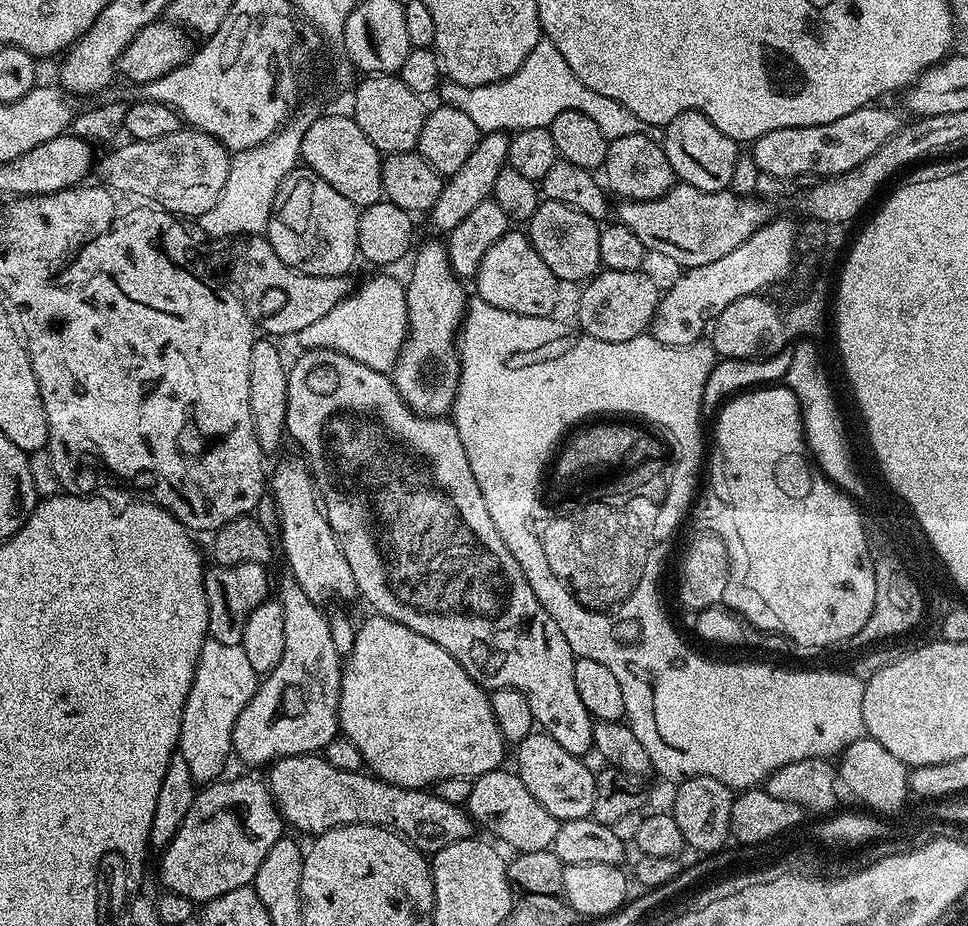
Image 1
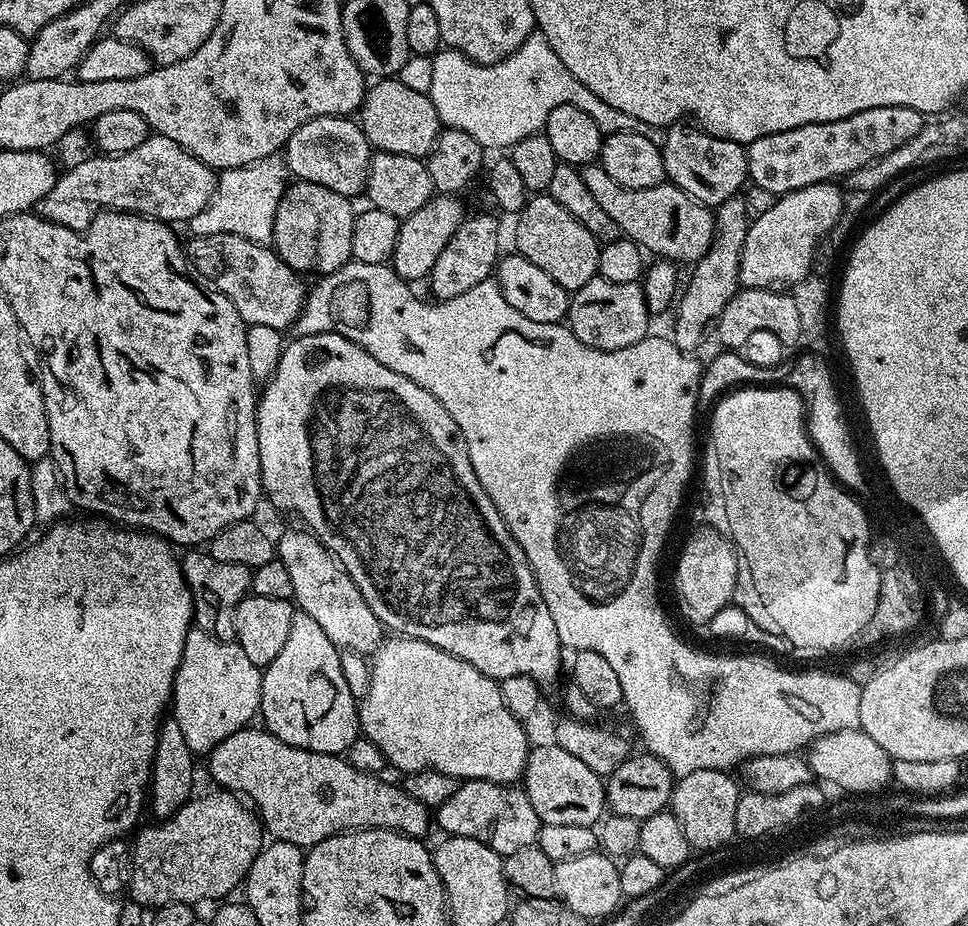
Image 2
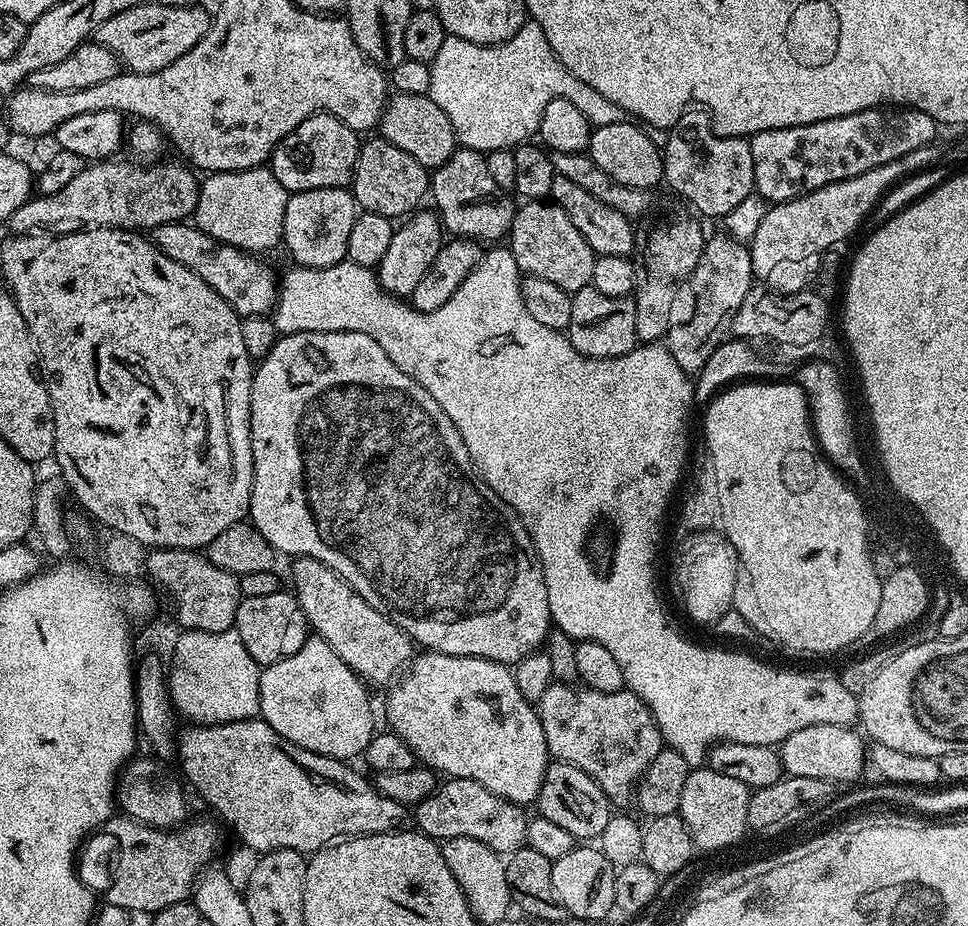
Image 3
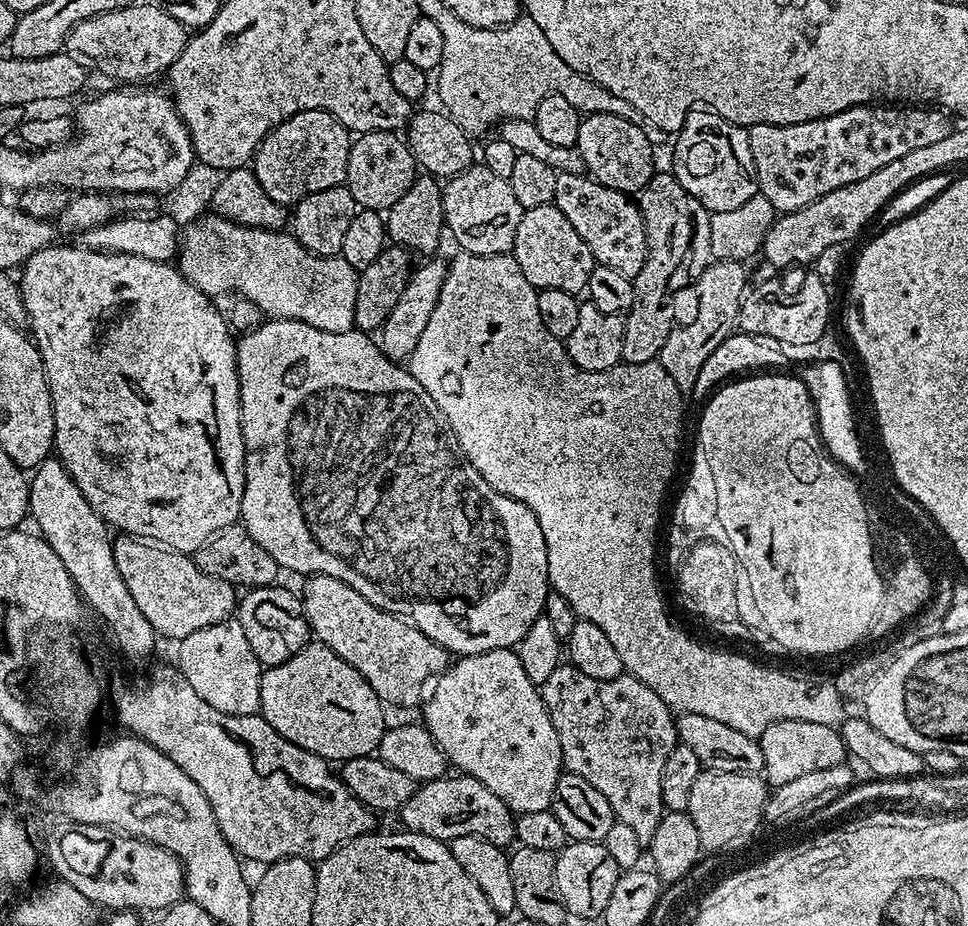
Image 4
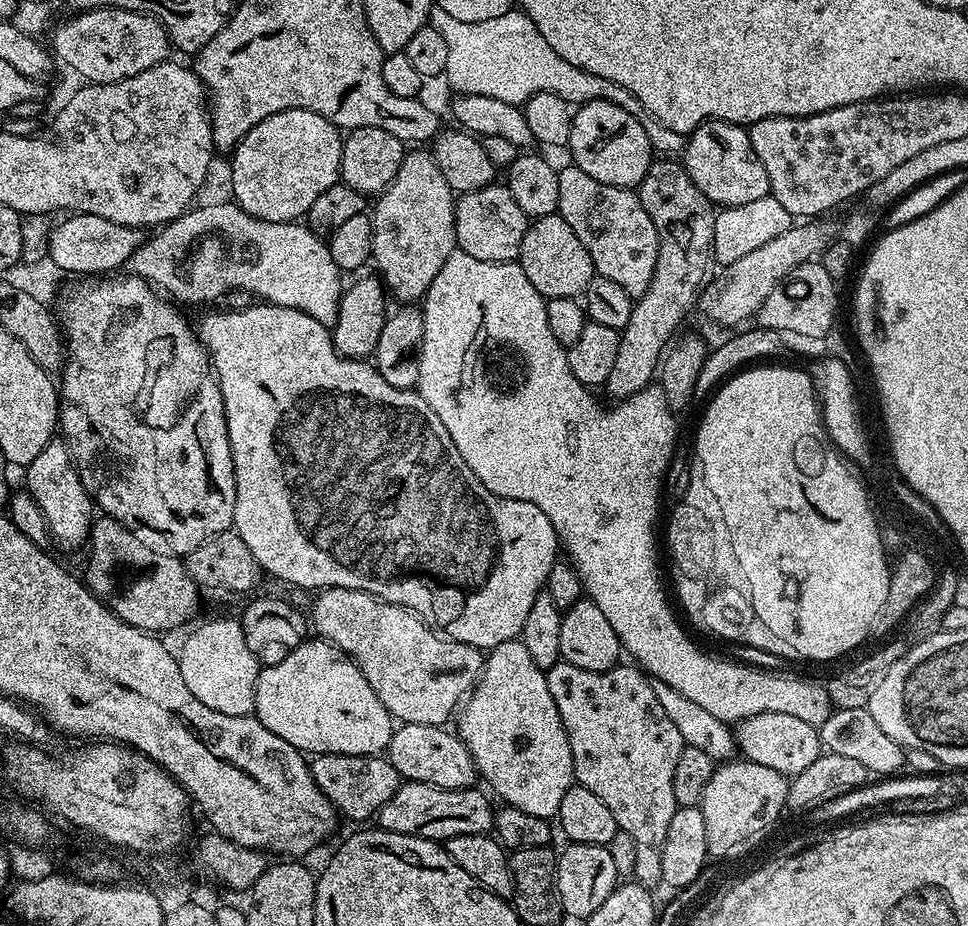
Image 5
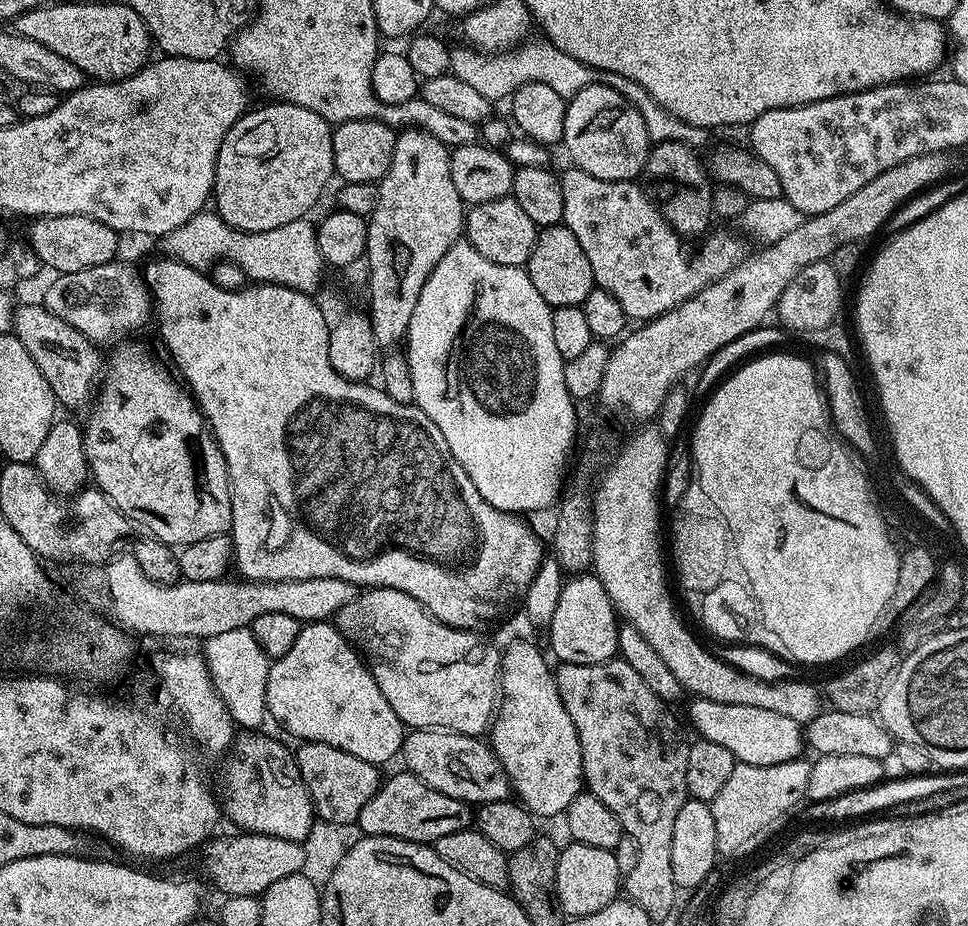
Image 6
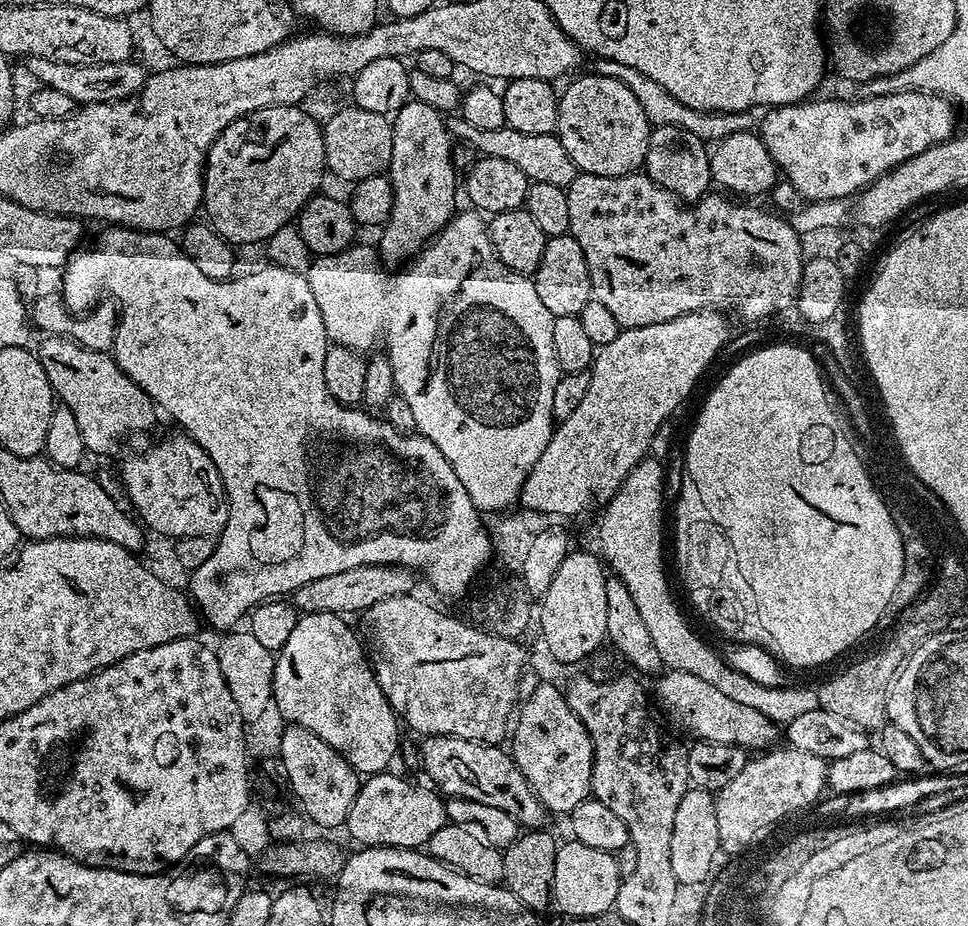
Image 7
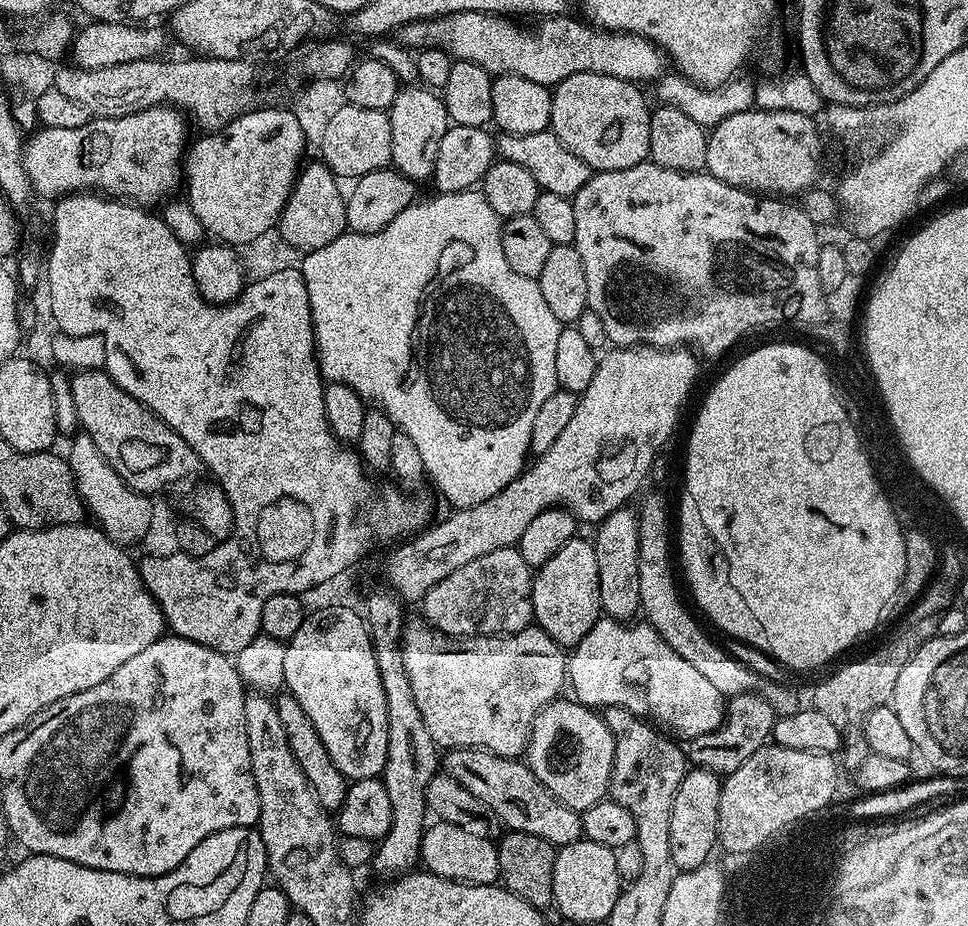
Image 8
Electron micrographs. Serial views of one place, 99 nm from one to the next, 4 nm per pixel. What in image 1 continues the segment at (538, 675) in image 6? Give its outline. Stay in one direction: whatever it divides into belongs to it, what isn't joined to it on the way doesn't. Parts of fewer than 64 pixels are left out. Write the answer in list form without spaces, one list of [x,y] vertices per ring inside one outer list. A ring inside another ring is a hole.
[[[372,614],[369,617],[364,625],[360,624],[356,629],[353,652],[346,658],[340,678],[340,732],[346,738],[350,738],[350,742],[354,742],[354,746],[358,746],[367,771],[379,780],[385,780],[394,786],[427,789],[446,778],[458,778],[459,776],[475,778],[501,767],[505,763],[503,760],[506,741],[504,735],[498,730],[498,722],[494,718],[489,693],[476,684],[474,678],[470,678],[470,674],[466,674],[466,670],[462,670],[462,666],[449,652],[442,650],[442,646],[430,642],[430,638],[426,638],[385,616]]]

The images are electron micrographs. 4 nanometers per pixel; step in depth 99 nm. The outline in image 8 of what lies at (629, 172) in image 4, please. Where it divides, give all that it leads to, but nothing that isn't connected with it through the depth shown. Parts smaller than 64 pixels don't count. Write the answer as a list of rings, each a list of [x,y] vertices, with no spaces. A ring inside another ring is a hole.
[[[574,74],[561,84],[555,85],[552,93],[551,132],[570,150],[570,154],[578,154],[589,169],[596,172],[610,170],[626,170],[630,166],[638,166],[649,159],[650,150],[650,104],[644,101],[637,85],[630,80],[610,78],[606,74]]]

